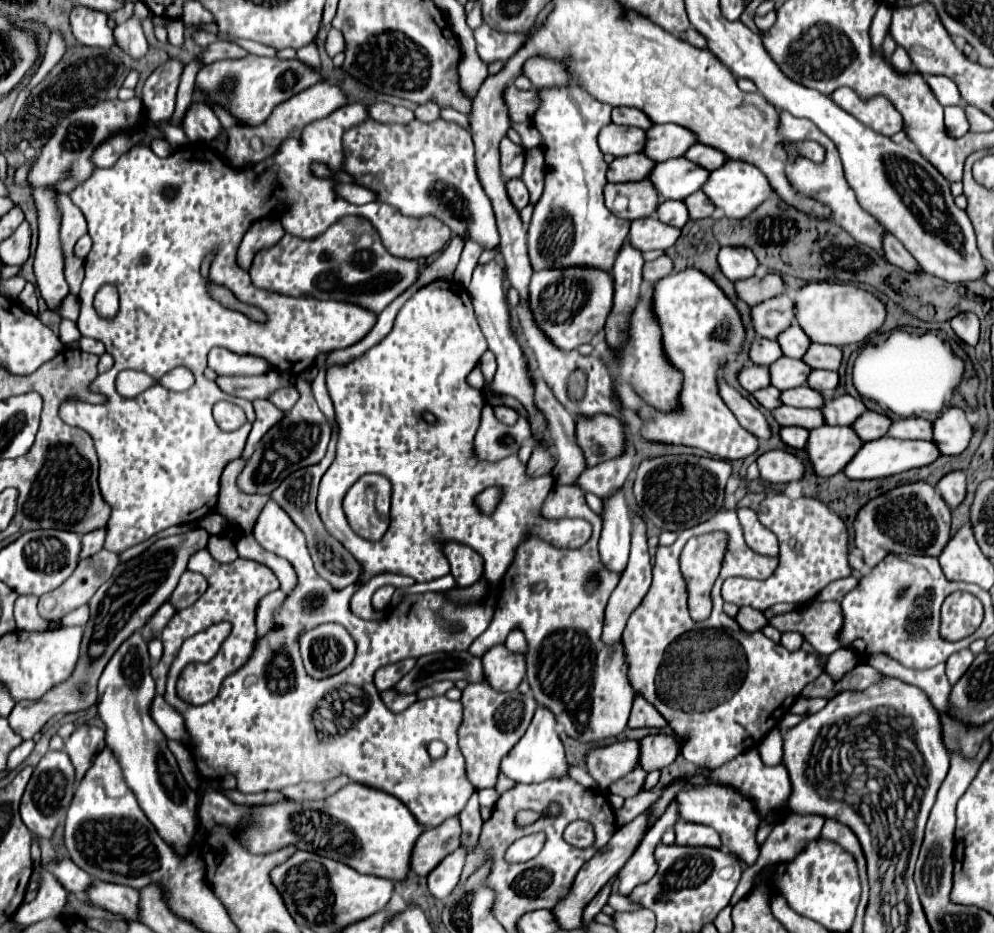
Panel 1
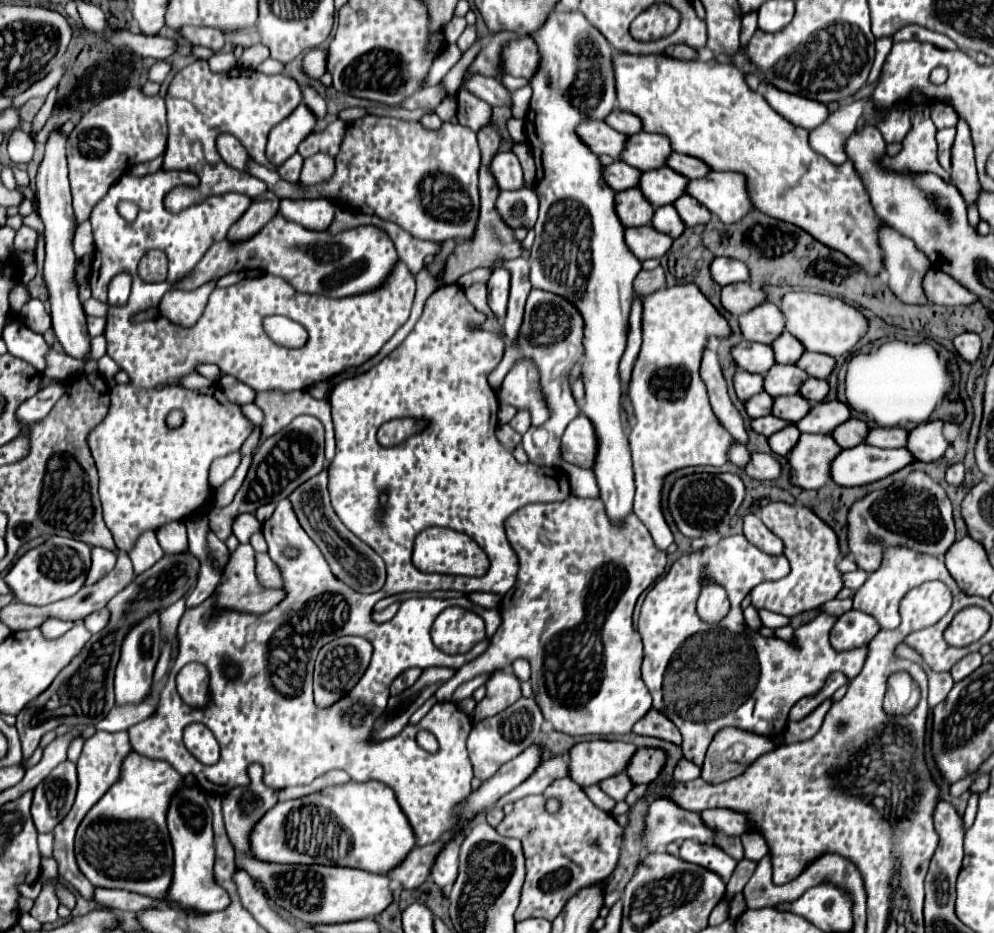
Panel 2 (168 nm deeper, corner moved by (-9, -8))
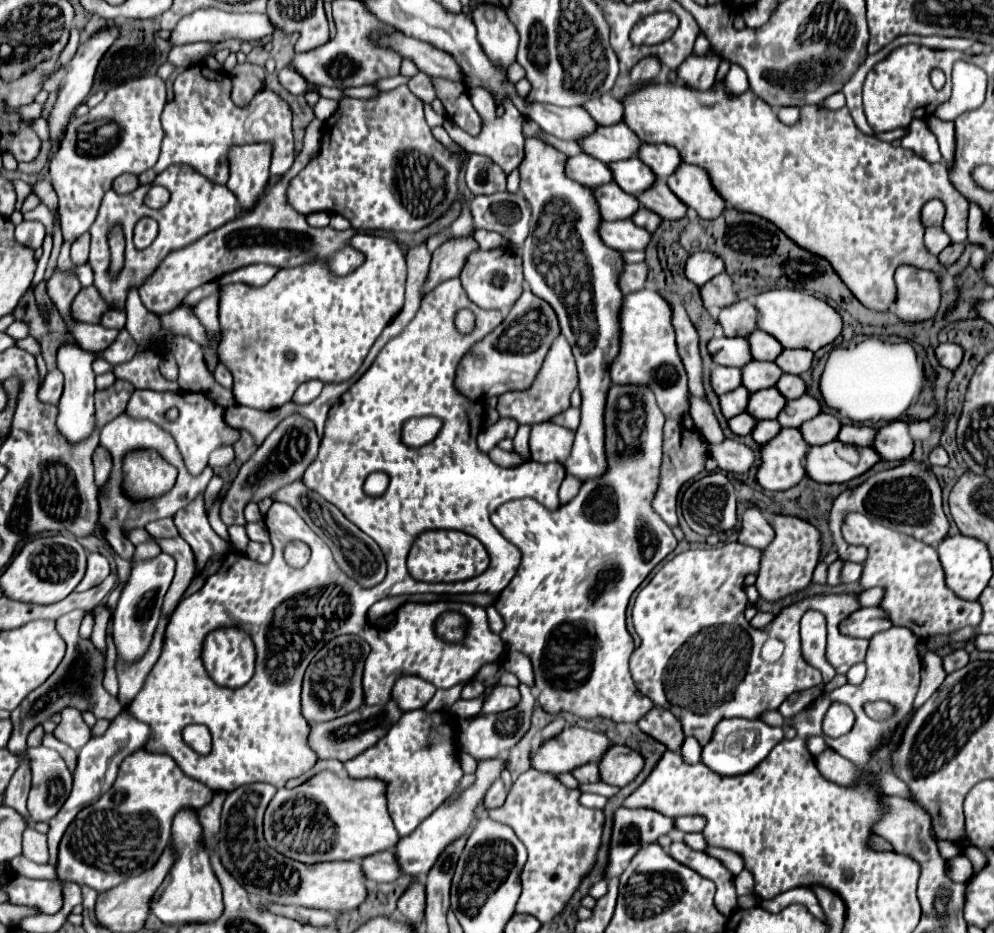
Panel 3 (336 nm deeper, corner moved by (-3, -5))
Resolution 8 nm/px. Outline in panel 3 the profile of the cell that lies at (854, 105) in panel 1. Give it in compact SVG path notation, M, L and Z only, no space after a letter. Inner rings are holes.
M912 120L910 132L902 138L902 146L916 152L920 158L924 158L928 162L940 162L942 160L936 136L928 130L924 120Z

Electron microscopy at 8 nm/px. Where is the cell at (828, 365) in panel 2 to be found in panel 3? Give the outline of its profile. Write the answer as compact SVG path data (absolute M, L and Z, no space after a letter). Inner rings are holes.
M782 350L782 354L774 362L786 374L802 374L810 368L812 358L814 354L808 350Z

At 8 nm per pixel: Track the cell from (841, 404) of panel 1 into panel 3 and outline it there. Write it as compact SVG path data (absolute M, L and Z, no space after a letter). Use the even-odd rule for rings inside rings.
M804 394L796 400L786 400L780 416L776 418L782 428L800 428L802 422L820 414L820 404L810 394Z

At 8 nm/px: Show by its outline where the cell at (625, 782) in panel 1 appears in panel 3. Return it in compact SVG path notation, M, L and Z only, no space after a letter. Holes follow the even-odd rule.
M584 764L580 768L572 770L572 776L578 782L598 782L600 774L598 774L598 764Z

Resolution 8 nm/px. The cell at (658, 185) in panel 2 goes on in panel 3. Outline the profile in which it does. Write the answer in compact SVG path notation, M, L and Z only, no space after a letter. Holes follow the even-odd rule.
M630 158L630 160L622 160L622 162L616 162L616 164L608 164L608 168L612 168L612 176L616 176L616 184L636 196L640 192L644 192L646 188L652 186L652 182L656 180L656 176L652 174L652 170L642 164L638 158Z

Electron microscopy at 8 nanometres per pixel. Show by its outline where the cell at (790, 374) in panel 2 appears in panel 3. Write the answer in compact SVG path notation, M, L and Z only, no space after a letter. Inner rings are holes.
M750 360L742 368L742 384L748 392L756 392L762 388L770 388L782 376L782 370L774 362L756 362Z

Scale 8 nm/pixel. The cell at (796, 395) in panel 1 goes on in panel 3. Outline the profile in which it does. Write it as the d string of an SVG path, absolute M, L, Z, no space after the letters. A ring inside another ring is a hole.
M768 388L768 390L750 394L746 412L756 420L774 420L778 412L784 408L784 404L786 404L786 398L776 388Z

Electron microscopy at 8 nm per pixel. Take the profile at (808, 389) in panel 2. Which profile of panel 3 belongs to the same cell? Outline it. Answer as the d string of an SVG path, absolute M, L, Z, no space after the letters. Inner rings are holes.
M782 374L774 388L780 388L780 394L786 400L794 400L794 398L800 398L802 394L806 394L806 384L802 382L802 378L792 376L792 374Z

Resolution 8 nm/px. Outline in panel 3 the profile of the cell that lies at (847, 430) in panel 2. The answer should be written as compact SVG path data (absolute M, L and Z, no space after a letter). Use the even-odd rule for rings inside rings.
M820 414L812 420L806 420L798 430L804 436L804 442L808 442L808 446L828 444L836 440L840 432L840 422L832 414Z

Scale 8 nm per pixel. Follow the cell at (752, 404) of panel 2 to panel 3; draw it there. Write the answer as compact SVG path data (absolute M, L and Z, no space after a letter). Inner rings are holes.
M736 388L732 392L726 392L720 396L720 410L724 414L724 418L732 418L736 414L742 414L746 404L748 404L750 392L746 388Z

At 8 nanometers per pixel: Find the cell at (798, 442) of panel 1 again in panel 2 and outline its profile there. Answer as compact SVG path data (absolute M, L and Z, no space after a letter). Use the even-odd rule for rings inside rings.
M788 425L786 429L770 435L770 437L768 437L768 443L770 443L770 447L772 447L774 453L778 453L778 455L788 455L788 453L794 449L794 443L798 443L798 439L800 439L798 427Z

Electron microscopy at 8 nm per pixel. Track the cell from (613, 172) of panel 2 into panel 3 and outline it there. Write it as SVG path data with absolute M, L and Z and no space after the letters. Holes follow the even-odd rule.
M578 154L566 160L566 176L578 184L586 184L588 188L612 182L612 172L608 166L586 154Z

